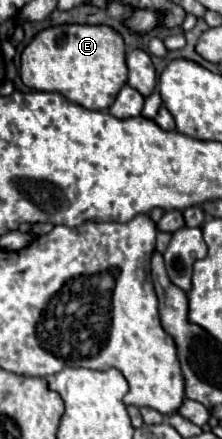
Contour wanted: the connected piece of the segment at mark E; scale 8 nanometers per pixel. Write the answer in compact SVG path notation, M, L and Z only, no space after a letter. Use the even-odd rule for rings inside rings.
M54 25L40 31L22 51L20 79L34 91L58 91L72 103L104 111L126 83L124 39L108 25Z

